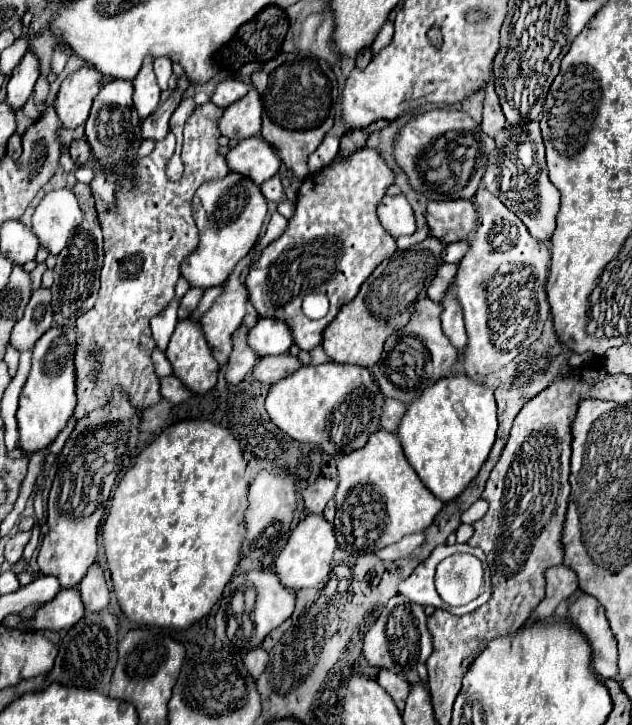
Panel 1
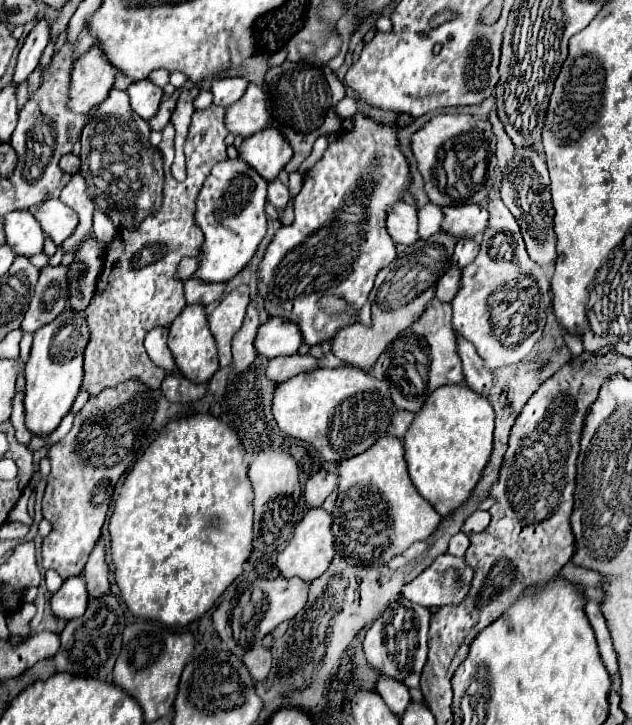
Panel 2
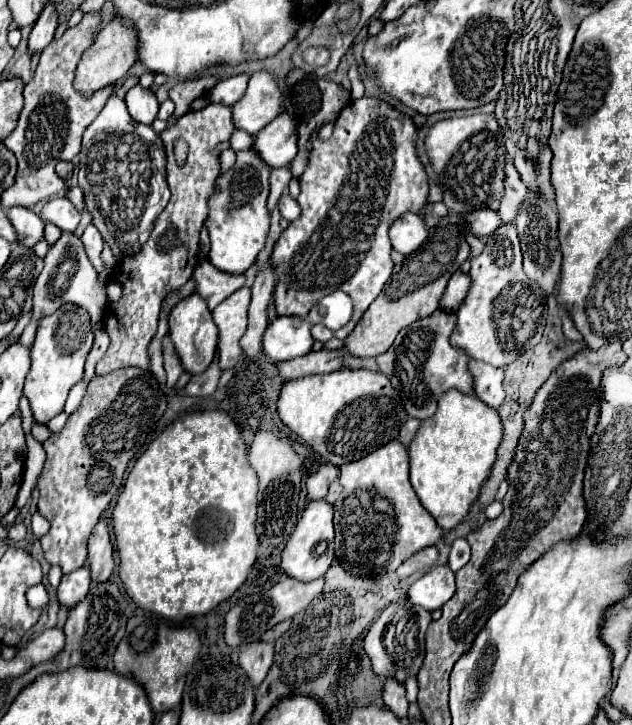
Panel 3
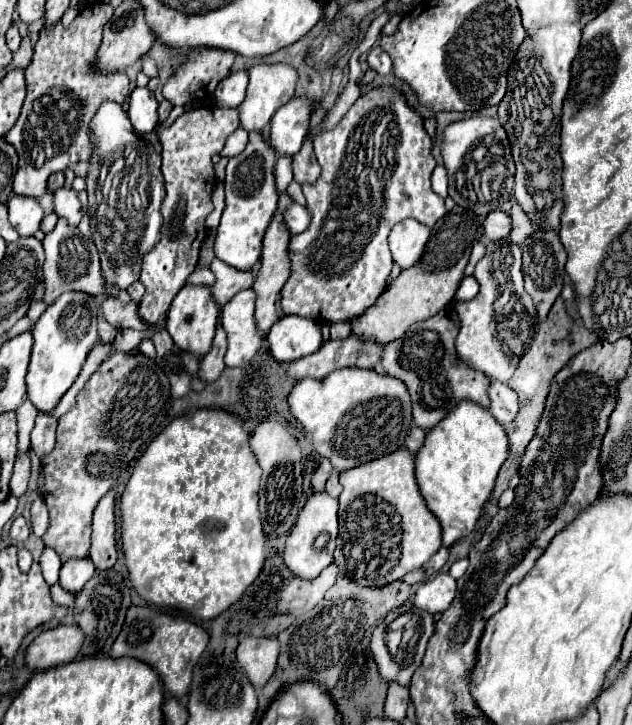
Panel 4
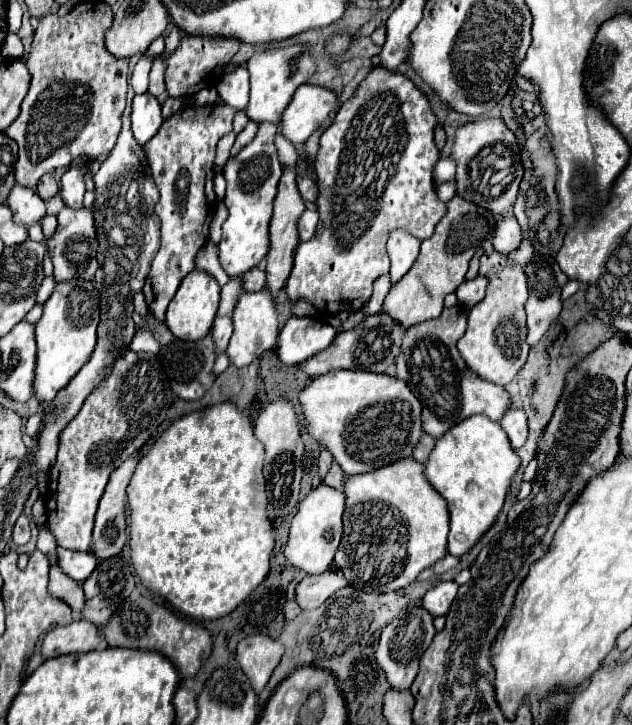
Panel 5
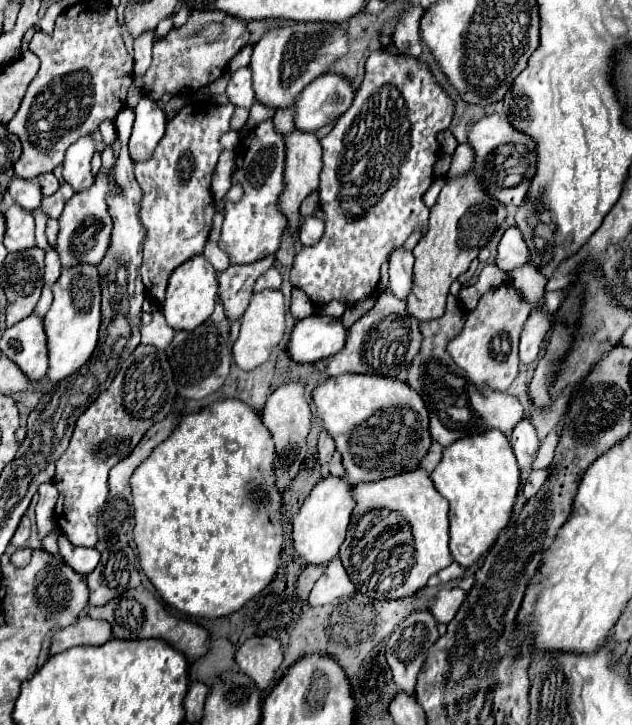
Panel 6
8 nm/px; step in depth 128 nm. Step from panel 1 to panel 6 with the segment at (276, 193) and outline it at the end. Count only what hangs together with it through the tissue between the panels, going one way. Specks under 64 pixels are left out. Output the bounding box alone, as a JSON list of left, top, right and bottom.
[300,216,324,246]

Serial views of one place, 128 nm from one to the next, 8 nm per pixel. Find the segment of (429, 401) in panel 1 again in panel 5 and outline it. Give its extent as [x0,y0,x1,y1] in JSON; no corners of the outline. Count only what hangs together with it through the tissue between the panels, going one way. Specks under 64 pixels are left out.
[424,414,520,558]

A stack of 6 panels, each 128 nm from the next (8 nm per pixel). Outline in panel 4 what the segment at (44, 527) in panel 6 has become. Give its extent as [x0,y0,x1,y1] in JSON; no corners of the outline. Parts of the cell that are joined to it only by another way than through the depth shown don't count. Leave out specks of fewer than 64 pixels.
[40,548,62,584]

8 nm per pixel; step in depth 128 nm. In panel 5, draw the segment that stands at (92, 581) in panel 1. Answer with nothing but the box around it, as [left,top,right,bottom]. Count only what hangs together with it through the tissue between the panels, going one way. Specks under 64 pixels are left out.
[92,450,142,558]

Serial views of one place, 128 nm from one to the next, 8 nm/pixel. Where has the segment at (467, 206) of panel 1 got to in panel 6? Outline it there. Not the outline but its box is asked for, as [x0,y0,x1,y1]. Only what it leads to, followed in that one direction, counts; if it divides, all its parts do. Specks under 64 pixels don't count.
[496,228,530,272]

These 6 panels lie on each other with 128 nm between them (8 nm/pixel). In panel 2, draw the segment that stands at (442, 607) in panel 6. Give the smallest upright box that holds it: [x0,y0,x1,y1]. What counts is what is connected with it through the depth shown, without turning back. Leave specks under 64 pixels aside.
[402,554,474,608]

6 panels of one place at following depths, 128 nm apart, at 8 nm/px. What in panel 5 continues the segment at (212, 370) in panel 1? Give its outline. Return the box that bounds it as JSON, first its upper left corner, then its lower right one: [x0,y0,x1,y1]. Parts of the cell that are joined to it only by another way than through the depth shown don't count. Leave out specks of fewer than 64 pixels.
[166,268,220,340]

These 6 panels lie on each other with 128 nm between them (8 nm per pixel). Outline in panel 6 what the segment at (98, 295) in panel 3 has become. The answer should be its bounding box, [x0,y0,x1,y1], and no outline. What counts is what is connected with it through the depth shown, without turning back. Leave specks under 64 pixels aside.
[58,168,118,266]

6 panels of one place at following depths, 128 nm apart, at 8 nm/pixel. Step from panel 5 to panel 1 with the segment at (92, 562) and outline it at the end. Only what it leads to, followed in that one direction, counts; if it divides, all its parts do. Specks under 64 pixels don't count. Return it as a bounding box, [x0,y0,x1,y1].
[32,588,84,630]

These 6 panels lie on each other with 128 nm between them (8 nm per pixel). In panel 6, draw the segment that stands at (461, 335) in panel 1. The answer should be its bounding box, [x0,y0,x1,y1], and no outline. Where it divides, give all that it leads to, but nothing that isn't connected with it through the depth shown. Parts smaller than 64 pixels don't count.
[510,420,538,472]

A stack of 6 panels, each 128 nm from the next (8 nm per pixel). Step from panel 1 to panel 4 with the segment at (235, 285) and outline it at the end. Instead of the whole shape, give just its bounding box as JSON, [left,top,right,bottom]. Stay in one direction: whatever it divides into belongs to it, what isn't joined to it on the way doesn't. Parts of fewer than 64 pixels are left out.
[220,290,266,366]

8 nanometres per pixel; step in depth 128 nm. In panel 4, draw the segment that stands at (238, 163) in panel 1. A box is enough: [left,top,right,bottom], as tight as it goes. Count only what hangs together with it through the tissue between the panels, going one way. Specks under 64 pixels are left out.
[268,94,316,156]

